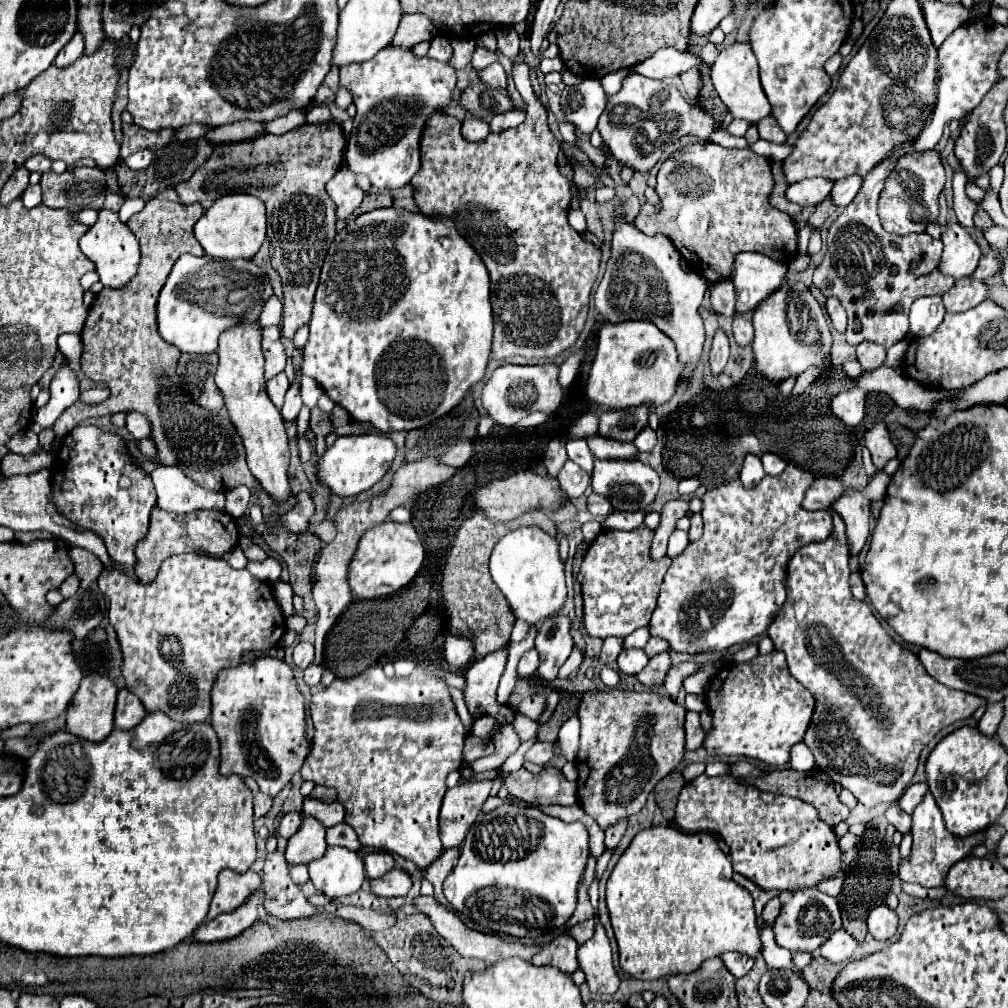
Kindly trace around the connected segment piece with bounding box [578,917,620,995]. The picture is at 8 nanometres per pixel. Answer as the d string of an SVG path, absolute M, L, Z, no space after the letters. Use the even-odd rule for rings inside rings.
M596 917L596 929L594 937L588 939L578 949L578 963L582 971L586 973L586 983L592 993L600 995L612 995L620 987L620 977L612 963L612 951L606 937L606 931Z

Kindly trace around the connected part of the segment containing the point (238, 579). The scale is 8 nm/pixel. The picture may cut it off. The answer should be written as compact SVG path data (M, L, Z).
M198 553L174 555L162 563L156 583L150 585L142 585L112 567L110 571L102 571L98 585L110 599L108 615L122 651L126 689L142 701L146 713L162 711L182 723L198 723L210 717L210 689L220 669L240 665L246 651L268 651L276 647L286 633L286 617L272 595L270 583L254 579L246 569L236 571L222 559Z

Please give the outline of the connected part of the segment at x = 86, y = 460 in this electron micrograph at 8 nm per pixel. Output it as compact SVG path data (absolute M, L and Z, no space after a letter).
M92 425L74 428L54 457L54 489L50 499L56 511L76 527L96 533L116 563L136 565L136 545L148 535L156 491L150 475L132 461L120 435Z

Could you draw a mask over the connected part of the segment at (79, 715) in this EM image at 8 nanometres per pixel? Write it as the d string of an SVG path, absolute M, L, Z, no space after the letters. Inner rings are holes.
M96 673L86 675L80 683L80 689L72 697L72 703L70 703L68 711L66 711L66 729L68 729L68 733L72 733L80 739L92 741L92 743L104 741L114 729L116 695L118 695L118 687L106 675L96 675Z

